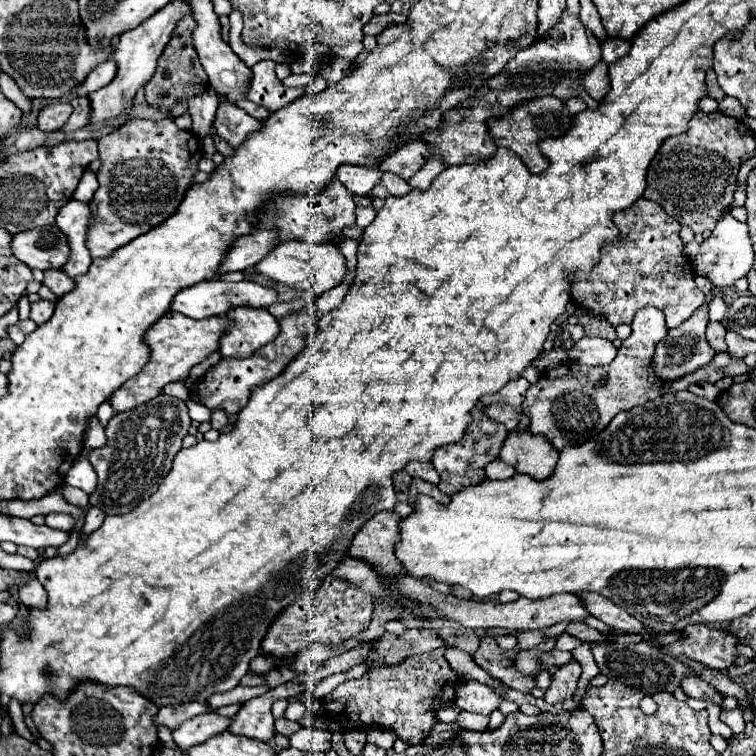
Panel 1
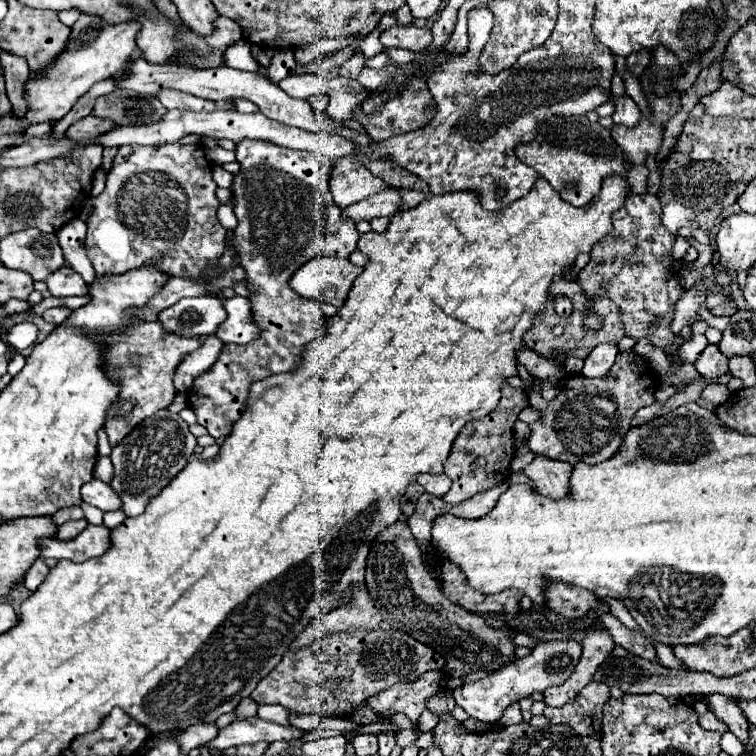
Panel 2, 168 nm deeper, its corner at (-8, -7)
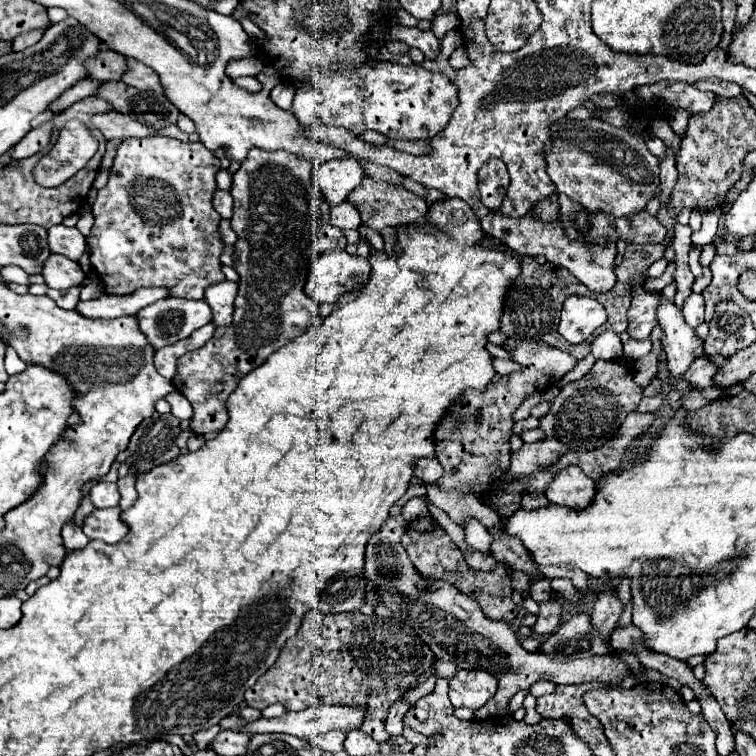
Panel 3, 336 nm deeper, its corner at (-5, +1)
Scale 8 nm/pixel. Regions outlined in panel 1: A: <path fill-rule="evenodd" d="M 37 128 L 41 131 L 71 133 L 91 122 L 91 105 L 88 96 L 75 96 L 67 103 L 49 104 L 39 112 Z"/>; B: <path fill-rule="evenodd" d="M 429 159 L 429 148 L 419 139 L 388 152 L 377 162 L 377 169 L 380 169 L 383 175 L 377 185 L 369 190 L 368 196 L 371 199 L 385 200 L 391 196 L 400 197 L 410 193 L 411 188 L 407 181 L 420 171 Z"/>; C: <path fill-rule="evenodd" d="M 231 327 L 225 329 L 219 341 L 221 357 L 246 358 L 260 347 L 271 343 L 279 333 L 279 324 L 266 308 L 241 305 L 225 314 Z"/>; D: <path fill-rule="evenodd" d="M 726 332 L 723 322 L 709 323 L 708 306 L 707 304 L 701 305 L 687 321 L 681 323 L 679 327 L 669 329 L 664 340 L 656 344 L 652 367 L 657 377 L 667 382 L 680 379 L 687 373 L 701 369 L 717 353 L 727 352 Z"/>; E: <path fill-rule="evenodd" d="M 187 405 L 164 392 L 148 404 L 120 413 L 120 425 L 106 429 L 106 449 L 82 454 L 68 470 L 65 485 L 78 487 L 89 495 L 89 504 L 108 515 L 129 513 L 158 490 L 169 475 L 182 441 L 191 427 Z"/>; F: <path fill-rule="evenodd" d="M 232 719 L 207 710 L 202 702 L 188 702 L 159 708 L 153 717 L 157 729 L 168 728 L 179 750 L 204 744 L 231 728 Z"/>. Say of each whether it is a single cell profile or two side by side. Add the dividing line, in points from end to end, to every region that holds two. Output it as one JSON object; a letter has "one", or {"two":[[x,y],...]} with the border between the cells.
{"A":{"two":[[69,102],[72,112],[61,130]]},"B":{"two":[[383,172],[393,172],[406,182]]},"C":"one","D":{"two":[[709,323],[706,326],[704,336],[707,344],[716,353]]},"E":{"two":[[86,454],[96,474],[96,487],[89,496]]},"F":{"two":[[207,712],[202,712],[185,720],[172,732]]}}

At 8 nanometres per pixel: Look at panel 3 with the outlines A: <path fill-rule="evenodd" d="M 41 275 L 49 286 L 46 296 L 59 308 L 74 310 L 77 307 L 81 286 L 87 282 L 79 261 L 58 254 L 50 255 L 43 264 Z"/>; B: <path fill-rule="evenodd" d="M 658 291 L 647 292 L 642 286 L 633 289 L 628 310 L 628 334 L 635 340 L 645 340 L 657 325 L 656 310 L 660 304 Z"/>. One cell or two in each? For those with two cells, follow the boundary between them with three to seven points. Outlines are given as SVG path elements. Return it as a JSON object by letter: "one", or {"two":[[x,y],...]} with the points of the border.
{"A":{"two":[[80,286],[76,285],[63,290],[57,288],[49,289]]},"B":"one"}

